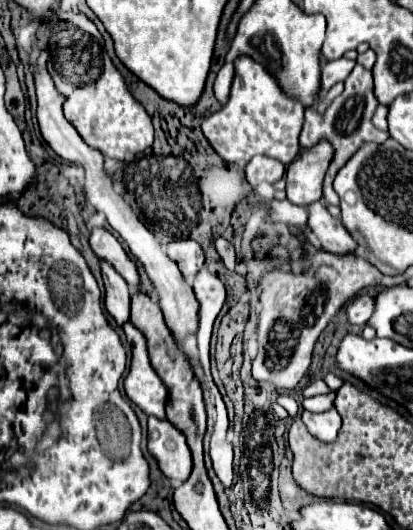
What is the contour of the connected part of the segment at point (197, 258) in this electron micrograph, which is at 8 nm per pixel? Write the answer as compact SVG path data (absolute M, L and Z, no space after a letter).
M174 240L166 246L168 256L178 264L182 276L190 282L204 264L204 254L198 242L194 240Z

